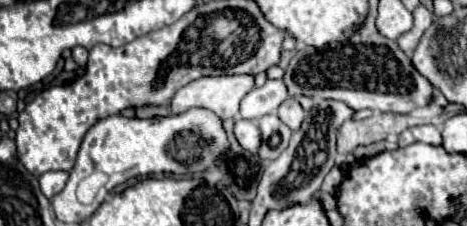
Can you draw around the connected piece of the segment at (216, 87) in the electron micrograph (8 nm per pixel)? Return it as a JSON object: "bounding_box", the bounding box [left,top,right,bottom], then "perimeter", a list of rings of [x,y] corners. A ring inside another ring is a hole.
{"bounding_box":[170,74,254,120],"perimeter":[[[236,74],[236,76],[208,76],[198,78],[182,86],[170,104],[174,114],[186,112],[188,108],[200,106],[218,114],[222,120],[236,118],[240,100],[254,88],[254,76]]]}

